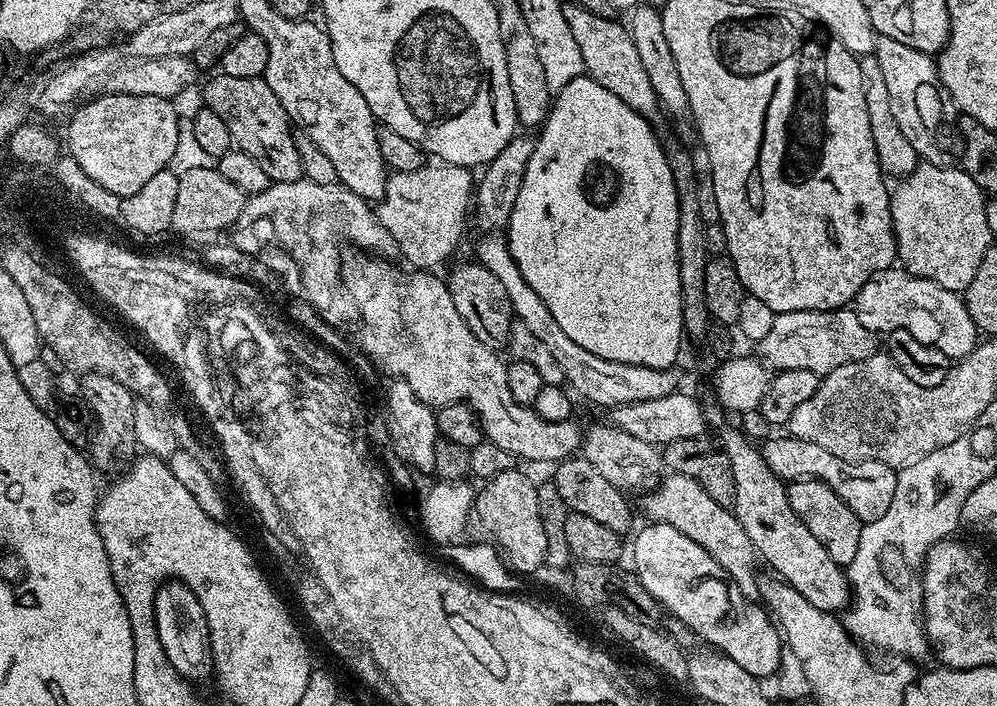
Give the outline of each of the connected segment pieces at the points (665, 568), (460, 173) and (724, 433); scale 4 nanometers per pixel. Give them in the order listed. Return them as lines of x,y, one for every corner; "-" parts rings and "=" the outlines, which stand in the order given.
655,522
645,525
640,533
635,533
636,541
632,544
634,571
661,609
665,613
673,612
690,631
700,632
708,643
705,645
738,662
742,670
757,678
775,677
782,636
773,617
755,599
744,596
698,542
690,542
690,538
674,530
674,526
=
428,162
423,168
409,172
392,172
384,187
384,195
375,205
374,213
382,226
390,232
399,248
399,255
408,259
413,269
436,270
443,260
448,260
456,252
460,239
464,236
464,218
469,217
470,205
474,200
473,169
457,164
=
736,426
721,430
718,447
726,454
726,458
730,458
730,470
734,470
734,502
731,509
735,512
738,522
742,522
746,538
750,538
750,542
756,547
757,557
763,563
765,560
776,571
773,573
779,579
784,580
794,590
798,590
798,594
802,594
802,598
806,598
810,606
818,606
818,610
823,612
843,613
852,599
847,571
841,564
834,562
830,554
826,554
826,546
822,546
822,542
818,542
818,538
814,538
814,534
806,530
806,522
802,522
802,518
794,514
785,481
776,476
774,470
770,470
770,466
766,466
761,449

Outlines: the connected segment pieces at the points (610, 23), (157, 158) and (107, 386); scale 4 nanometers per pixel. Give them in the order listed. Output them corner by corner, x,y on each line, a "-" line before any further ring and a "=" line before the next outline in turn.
574,2
564,4
564,13
566,22
570,22
574,39
578,41
578,50
582,50
585,73
598,82
598,86
606,86
610,94
618,94
618,98
622,98
630,110
642,114
650,122
656,122
662,116
661,104
638,58
637,47
634,46
629,29
623,23
620,25
619,19
602,18
590,10
579,8
=
109,91
108,96
97,95
87,102
81,103
72,121
68,124
67,155
73,156
82,166
82,170
98,182
98,186
106,186
116,196
121,198
130,194
138,194
154,174
165,171
174,156
178,145
179,126
182,116
176,113
176,104
166,98
153,96
135,96
125,92
=
87,373
81,380
84,380
80,384
84,404
92,411
92,416
96,419
96,428
100,431
100,436
94,437
93,435
90,440
93,456
91,459
101,473
104,471
112,472
111,474
123,474
131,467
131,461
138,452
134,430
134,410
138,401
137,397
133,396
130,390
126,390
122,382
114,382
114,378
109,376

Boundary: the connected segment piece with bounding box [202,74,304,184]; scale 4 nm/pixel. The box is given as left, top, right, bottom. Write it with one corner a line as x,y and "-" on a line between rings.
216,74
216,77
204,88
203,107
214,110
222,122
226,122
226,130
230,130
230,138
233,145
239,151
250,154
262,170
273,182
281,184
282,182
294,182
301,179
304,175
302,170
302,158
298,158
298,146
296,145
296,136
294,135
294,125
288,119
286,110
282,110
282,102
274,98
274,90
270,90
268,83
262,78
230,78
223,74

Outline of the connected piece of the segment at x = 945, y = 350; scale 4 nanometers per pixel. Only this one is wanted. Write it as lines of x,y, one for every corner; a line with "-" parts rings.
900,266
887,268
871,276
856,295
854,311
858,322
862,322
866,330
887,334
901,328
914,334
918,342
926,342
942,350
942,354
946,354
953,362
967,358
976,349
980,338
979,328
974,318
970,318
961,293
946,290
933,280
912,276

